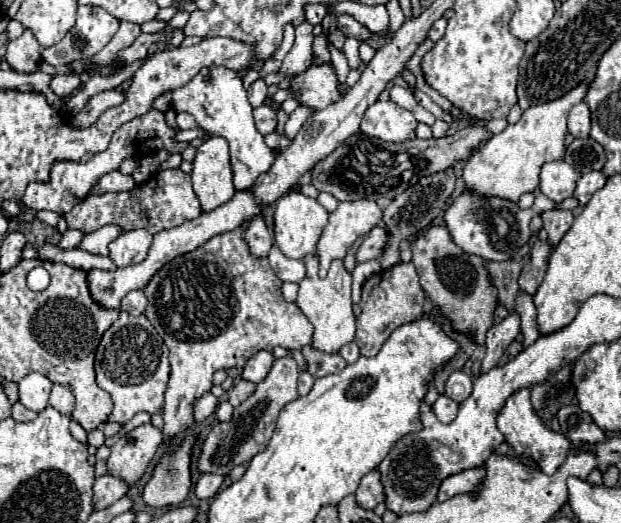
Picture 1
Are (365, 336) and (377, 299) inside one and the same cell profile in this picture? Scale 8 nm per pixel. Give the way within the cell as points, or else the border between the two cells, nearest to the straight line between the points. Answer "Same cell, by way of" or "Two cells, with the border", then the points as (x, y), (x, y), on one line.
Same cell, by way of (366, 336)

